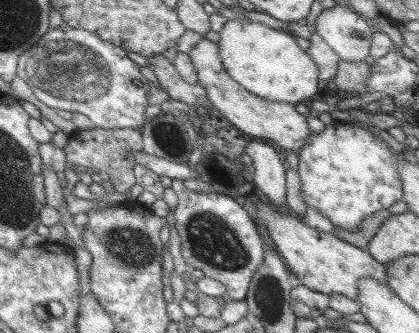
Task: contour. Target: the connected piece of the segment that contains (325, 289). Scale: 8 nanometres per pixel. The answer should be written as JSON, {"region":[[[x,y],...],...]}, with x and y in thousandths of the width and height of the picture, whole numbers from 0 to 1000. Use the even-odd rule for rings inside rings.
{"region":[[[616,610],[616,658],[625,685],[640,697],[659,754],[673,769],[685,805],[711,832],[711,844],[735,868],[780,889],[821,886],[852,904],[854,853],[862,838],[885,832],[907,850],[924,850],[924,808],[897,784],[878,751],[866,751],[811,712],[785,700],[766,700],[745,679],[730,676],[721,655],[661,631],[640,610]]]}

